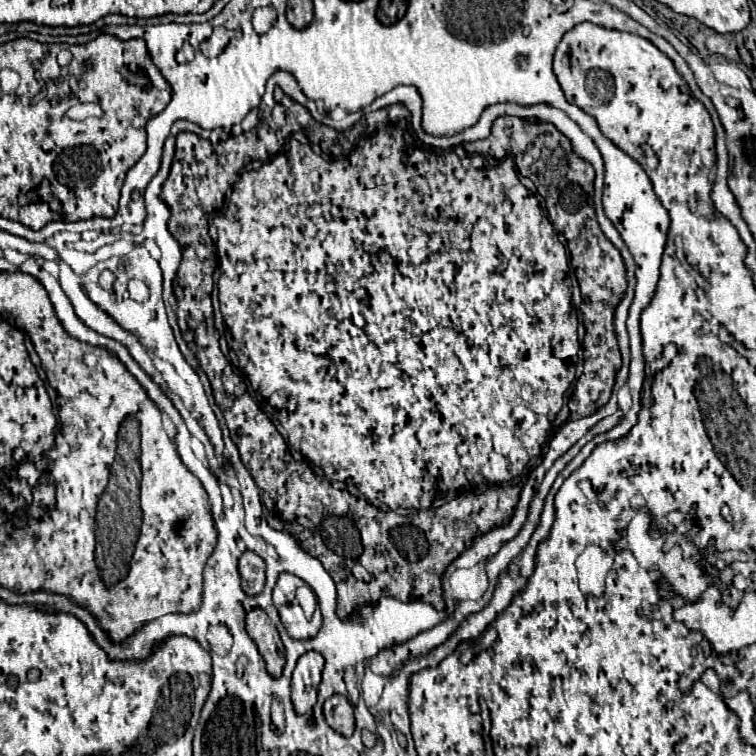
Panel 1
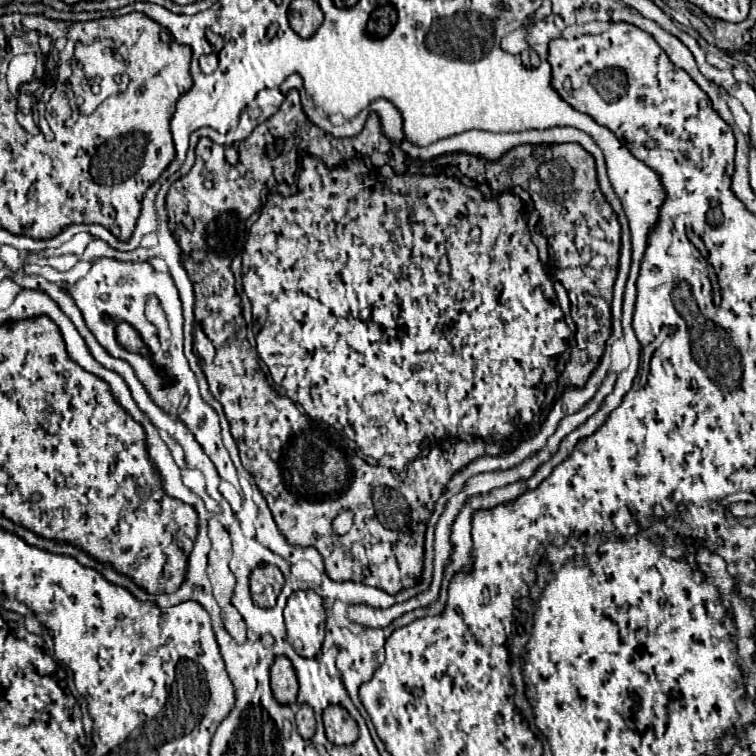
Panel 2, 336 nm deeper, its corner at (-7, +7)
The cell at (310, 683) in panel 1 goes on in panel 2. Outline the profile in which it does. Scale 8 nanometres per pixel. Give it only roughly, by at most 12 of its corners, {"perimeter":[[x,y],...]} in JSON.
{"perimeter":[[306,704],[296,712],[298,734],[304,740],[314,736],[314,712]]}

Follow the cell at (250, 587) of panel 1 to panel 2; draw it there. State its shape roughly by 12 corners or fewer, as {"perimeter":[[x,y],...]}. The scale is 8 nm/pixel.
{"perimeter":[[264,564],[250,574],[252,600],[260,608],[276,604],[284,576]]}

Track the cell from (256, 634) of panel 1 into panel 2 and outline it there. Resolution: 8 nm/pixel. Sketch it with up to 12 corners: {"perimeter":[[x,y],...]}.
{"perimeter":[[286,656],[270,668],[270,686],[278,704],[294,704],[296,672]]}

